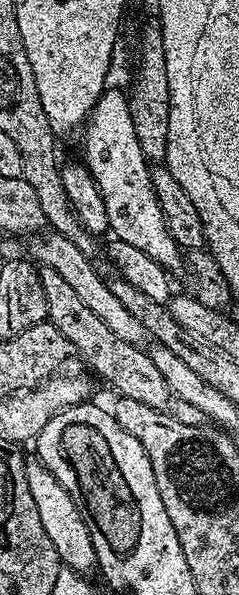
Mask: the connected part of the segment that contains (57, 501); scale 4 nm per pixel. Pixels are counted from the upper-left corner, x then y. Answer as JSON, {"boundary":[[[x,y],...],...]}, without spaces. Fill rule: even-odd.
{"boundary":[[[28,456],[24,459],[26,481],[30,488],[31,497],[35,507],[38,508],[39,519],[42,520],[43,531],[50,536],[54,549],[58,552],[63,565],[69,570],[75,570],[78,574],[87,575],[88,570],[95,571],[96,553],[94,552],[94,540],[90,536],[90,528],[70,492],[58,484],[53,474],[40,463],[39,457]],[[32,457],[32,458],[31,458]]]}

